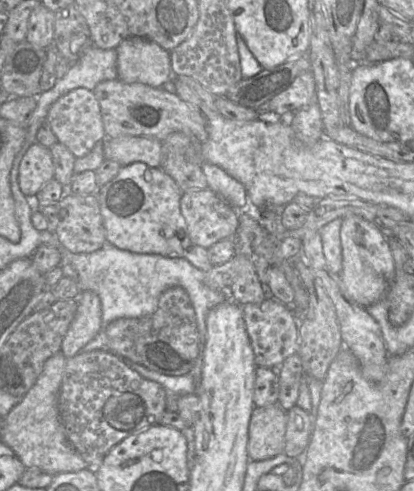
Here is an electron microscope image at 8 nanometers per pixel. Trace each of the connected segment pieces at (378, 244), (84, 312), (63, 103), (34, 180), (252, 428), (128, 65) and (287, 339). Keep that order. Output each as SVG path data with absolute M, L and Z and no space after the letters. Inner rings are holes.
M353 215L343 218L340 229L342 269L339 279L344 296L364 308L385 296L394 275L393 256L387 238L371 222Z
M83 291L77 296L76 303L74 319L60 349L66 359L82 351L101 328L101 306L98 296L92 291Z
M76 88L57 99L49 107L45 120L56 141L65 145L75 158L85 156L97 143L106 139L100 104L94 93L85 88Z
M38 143L30 145L18 167L17 180L25 196L35 196L38 189L53 179L54 167L49 149Z
M274 403L254 408L248 427L250 461L261 461L283 453L287 411Z
M130 37L117 47L118 79L126 83L143 83L155 88L173 79L169 52L154 41Z
M269 295L261 303L241 305L246 331L257 366L277 370L284 360L298 353L298 327L290 307Z

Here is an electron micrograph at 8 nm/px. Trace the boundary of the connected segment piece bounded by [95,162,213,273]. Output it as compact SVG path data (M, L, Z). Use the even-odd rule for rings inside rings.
M142 162L121 166L118 174L96 193L106 242L121 249L141 254L183 258L203 272L213 264L206 248L195 245L186 235L186 222L181 214L181 189L161 168Z

